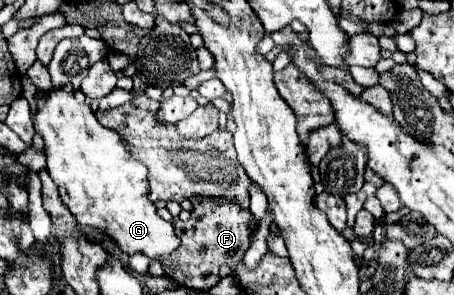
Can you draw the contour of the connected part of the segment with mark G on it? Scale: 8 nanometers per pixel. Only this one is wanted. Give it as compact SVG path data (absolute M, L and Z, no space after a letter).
M71 85L53 87L51 91L47 91L45 97L37 97L35 103L37 103L37 111L33 113L33 127L35 127L35 133L39 133L45 141L47 171L51 179L55 181L55 185L59 187L61 201L75 215L77 223L109 235L111 239L117 241L119 249L129 255L141 251L151 259L163 259L171 251L175 251L179 247L179 239L173 231L173 225L163 221L157 215L155 205L147 199L147 193L149 193L147 169L145 165L141 165L141 161L137 161L129 153L129 147L123 141L123 137L117 131L103 127L95 119L91 107L87 103L81 103L75 97L75 91Z

